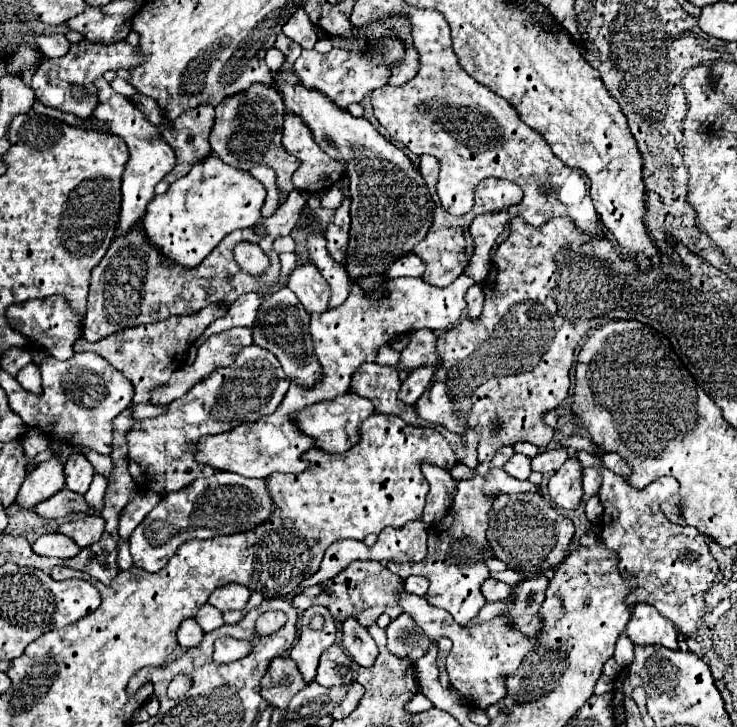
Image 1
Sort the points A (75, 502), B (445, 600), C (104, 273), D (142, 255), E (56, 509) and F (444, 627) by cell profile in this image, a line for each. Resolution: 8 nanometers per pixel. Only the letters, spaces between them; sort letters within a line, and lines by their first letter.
A E
B
C D
F

